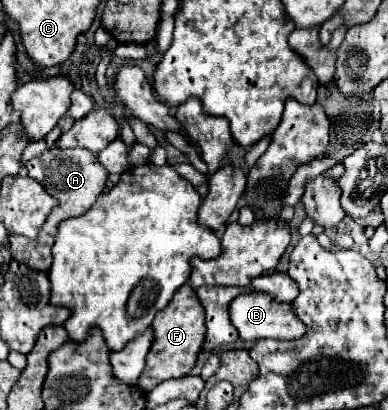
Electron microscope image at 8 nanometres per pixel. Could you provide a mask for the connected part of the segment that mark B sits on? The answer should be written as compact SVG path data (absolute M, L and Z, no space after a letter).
M257 291L237 295L229 305L229 317L231 317L231 323L235 325L241 341L245 341L245 343L255 343L265 337L295 341L295 339L301 339L305 333L303 323L293 315L289 303L277 303L269 295L263 295Z

